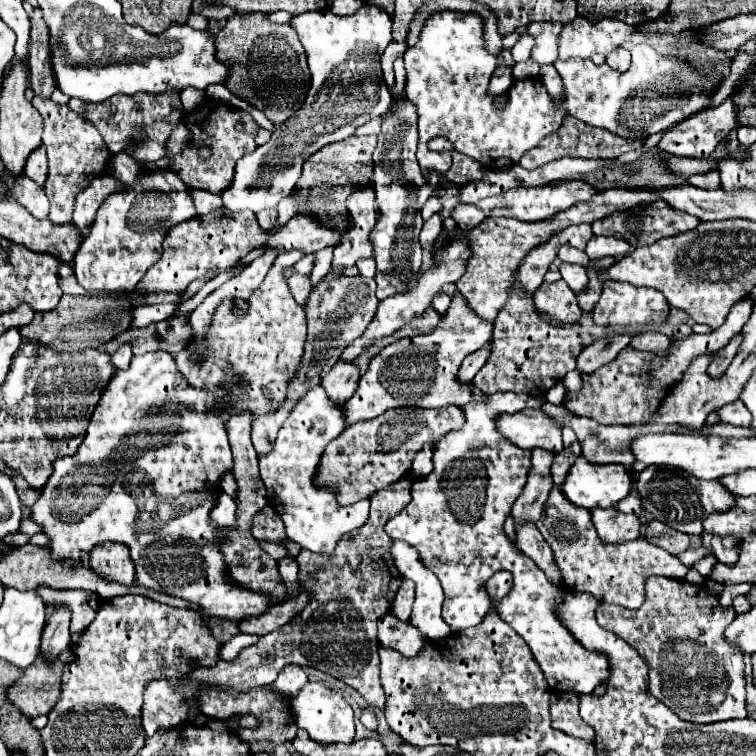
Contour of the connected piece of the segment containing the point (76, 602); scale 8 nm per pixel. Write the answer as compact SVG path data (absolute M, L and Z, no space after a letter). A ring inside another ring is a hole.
M37 590L47 606L69 606L73 610L73 622L71 622L71 634L77 634L85 630L89 622L93 622L97 610L101 604L97 602L97 594L89 590Z

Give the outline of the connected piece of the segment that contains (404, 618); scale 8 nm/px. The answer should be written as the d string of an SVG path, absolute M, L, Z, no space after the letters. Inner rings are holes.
M403 580L397 596L395 596L395 602L393 602L393 608L391 608L391 614L401 620L401 622L409 622L409 614L411 614L411 606L413 606L413 596L415 596L415 586L413 582L409 580Z

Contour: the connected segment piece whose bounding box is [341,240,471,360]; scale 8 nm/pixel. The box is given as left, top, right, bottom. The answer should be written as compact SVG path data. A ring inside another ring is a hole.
M455 240L455 242L449 242L445 248L441 248L439 254L433 256L433 262L435 262L435 264L433 264L427 272L423 272L423 274L419 276L419 280L417 280L407 292L389 296L389 298L385 298L385 300L379 302L379 308L377 308L377 314L375 314L373 322L367 326L367 330L365 330L365 334L363 334L361 338L357 338L349 348L345 348L345 352L341 354L341 360L355 360L355 358L361 354L361 350L363 350L365 346L369 346L373 340L377 340L377 338L381 338L381 336L387 336L387 334L393 334L395 330L399 330L399 328L403 328L405 324L409 324L411 320L415 320L425 308L431 306L433 296L441 290L443 284L447 284L447 282L457 282L457 280L465 274L465 266L467 266L469 256L471 256L471 250L469 250L469 242L465 242L465 240L459 240L459 242Z

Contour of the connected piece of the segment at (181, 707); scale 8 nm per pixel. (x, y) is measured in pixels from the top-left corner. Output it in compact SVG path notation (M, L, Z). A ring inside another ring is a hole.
M153 682L153 686L145 690L143 706L145 734L151 736L157 730L167 730L185 724L189 708L197 708L197 698L193 698L193 702L181 702L181 698L173 694L171 686L165 686L165 682Z

